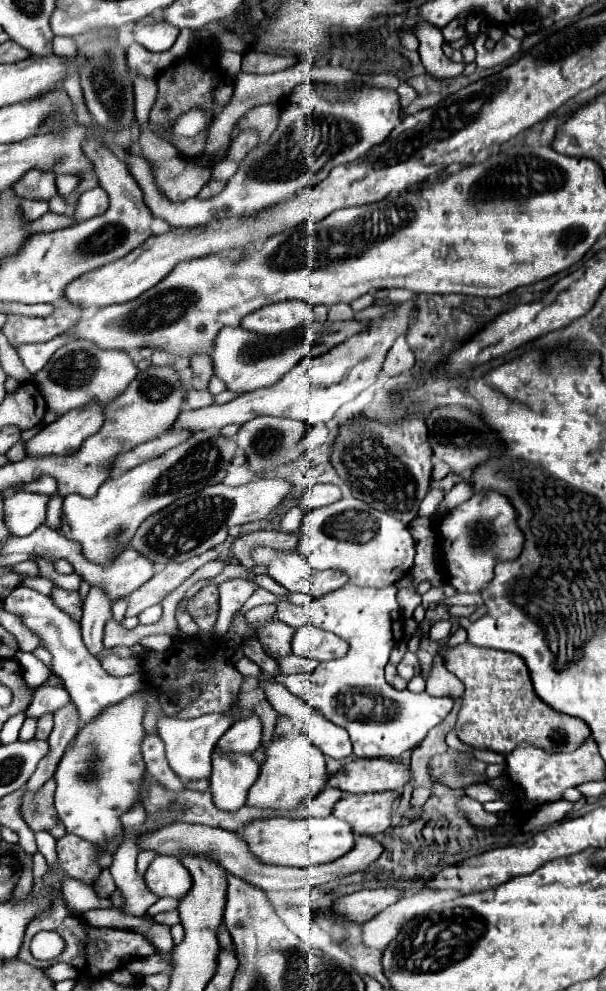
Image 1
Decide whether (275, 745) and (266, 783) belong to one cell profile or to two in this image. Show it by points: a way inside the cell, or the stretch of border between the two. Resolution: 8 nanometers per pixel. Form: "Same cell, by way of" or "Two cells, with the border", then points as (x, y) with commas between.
Same cell, by way of (285, 769)

